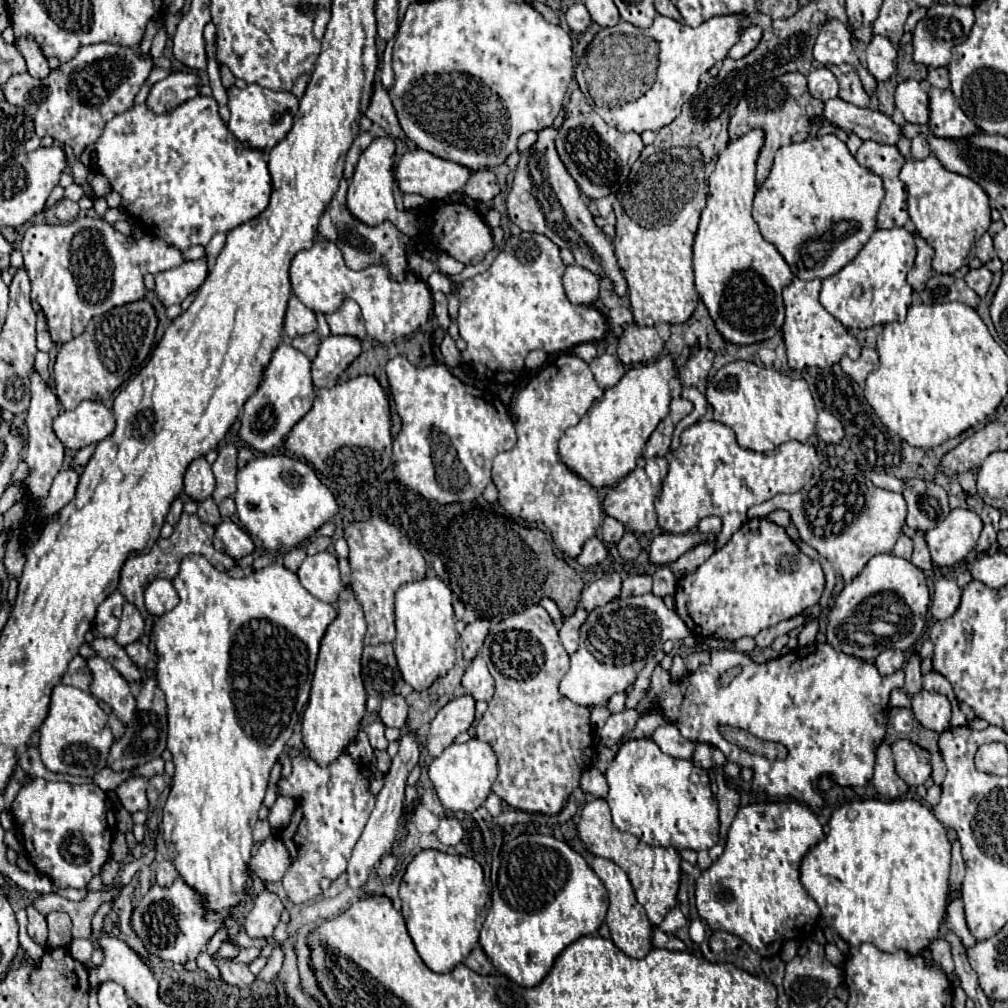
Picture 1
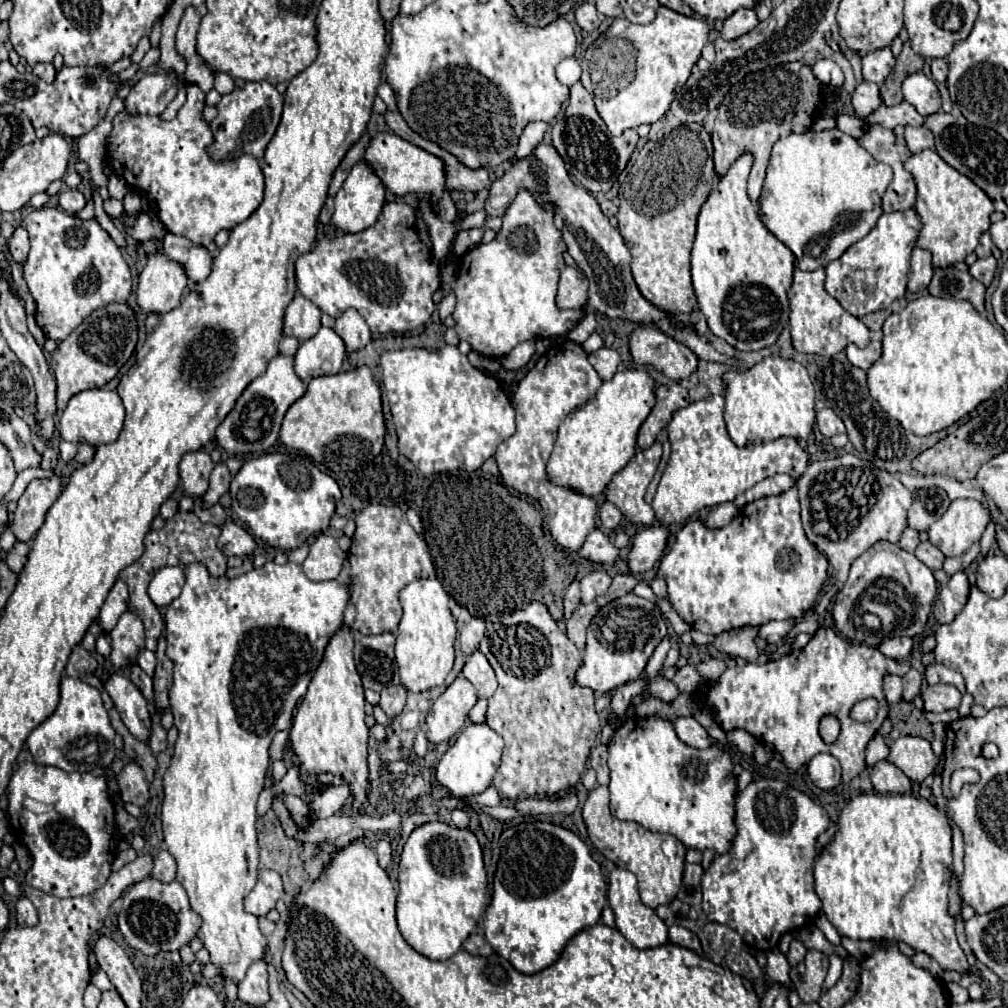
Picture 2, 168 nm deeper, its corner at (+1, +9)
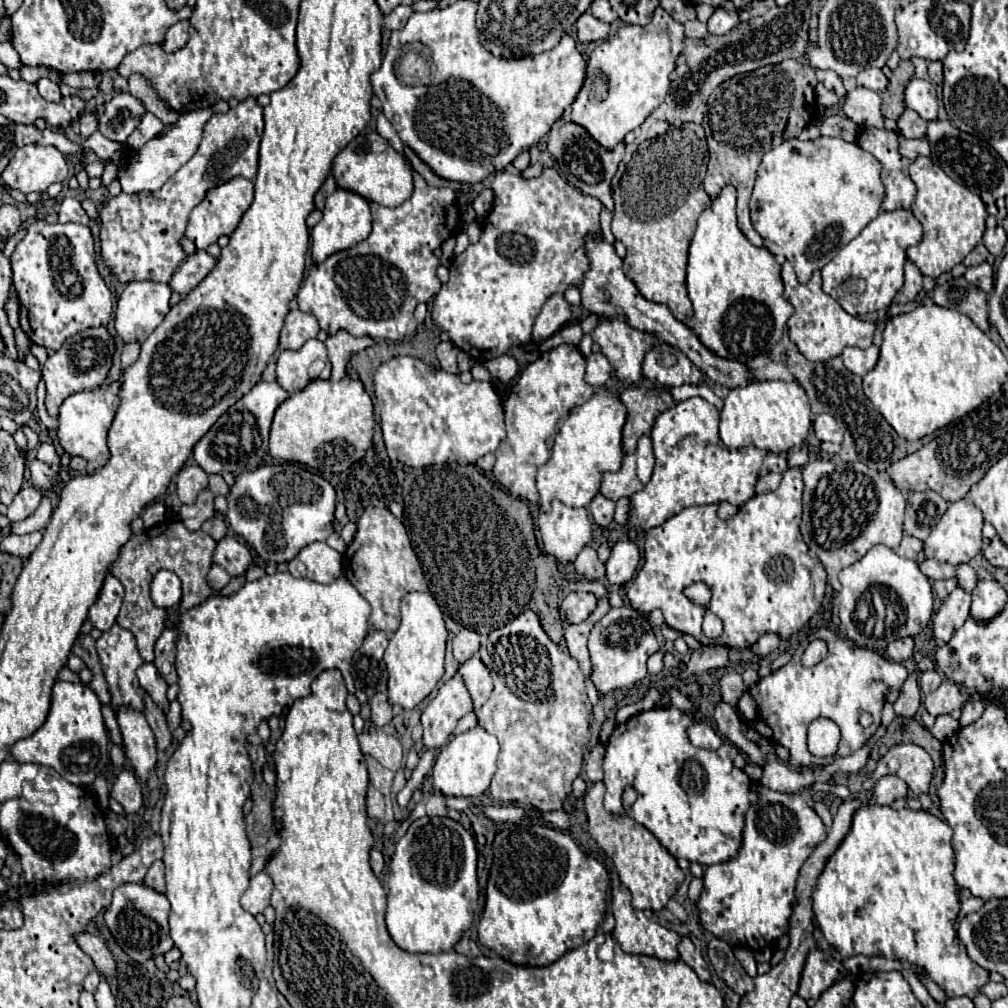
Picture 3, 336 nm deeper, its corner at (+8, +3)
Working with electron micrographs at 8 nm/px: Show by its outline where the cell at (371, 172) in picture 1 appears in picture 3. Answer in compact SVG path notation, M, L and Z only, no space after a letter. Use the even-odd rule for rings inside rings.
M336 190L334 194L328 196L326 200L326 208L324 208L324 216L322 220L312 228L310 238L312 238L312 260L314 264L324 262L328 256L332 256L334 252L340 250L348 250L352 246L356 246L358 242L362 242L364 238L368 238L372 230L372 216L370 216L370 204L348 190Z

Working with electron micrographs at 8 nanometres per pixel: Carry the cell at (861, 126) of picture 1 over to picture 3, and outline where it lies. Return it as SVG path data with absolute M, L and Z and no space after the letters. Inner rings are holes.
M906 108L904 114L898 120L898 132L904 138L924 138L926 136L926 126L928 122L922 120L914 110Z

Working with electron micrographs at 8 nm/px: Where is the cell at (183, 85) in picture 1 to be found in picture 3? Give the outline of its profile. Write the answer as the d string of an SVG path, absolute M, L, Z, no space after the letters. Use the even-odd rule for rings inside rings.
M128 92L116 94L110 102L106 102L104 114L98 118L98 130L114 142L126 142L126 138L138 126L142 114L144 106L138 98L130 96Z

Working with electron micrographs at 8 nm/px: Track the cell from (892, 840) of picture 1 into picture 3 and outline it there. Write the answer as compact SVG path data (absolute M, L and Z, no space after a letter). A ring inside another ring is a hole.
M866 804L860 810L856 810L848 836L844 838L844 842L840 844L840 848L834 852L834 856L826 862L826 868L820 874L818 882L816 882L812 900L814 900L814 916L816 916L816 922L818 922L818 928L824 934L826 942L830 946L834 946L846 958L862 954L862 956L868 956L868 958L870 956L884 956L884 958L894 958L894 960L906 960L906 962L910 962L914 966L924 968L926 974L946 992L948 998L954 998L954 996L974 998L974 996L980 994L980 988L990 980L988 978L990 974L982 966L976 966L976 962L972 962L972 958L968 958L966 946L960 942L958 932L954 928L954 922L956 922L958 912L960 912L960 888L958 888L952 872L954 872L954 850L952 850L952 828L948 826L948 822L944 822L944 820L936 818L934 814L924 812L924 810L918 810L918 812L914 812L910 808L894 810L892 806Z

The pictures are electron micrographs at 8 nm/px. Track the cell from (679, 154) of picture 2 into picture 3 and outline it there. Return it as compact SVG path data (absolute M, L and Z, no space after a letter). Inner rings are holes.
M688 122L670 128L656 140L642 142L626 164L614 194L616 210L612 218L612 234L628 248L624 274L638 286L646 300L670 306L680 322L690 322L694 316L686 292L688 246L698 216L712 204L702 188L704 146L706 138L702 128Z

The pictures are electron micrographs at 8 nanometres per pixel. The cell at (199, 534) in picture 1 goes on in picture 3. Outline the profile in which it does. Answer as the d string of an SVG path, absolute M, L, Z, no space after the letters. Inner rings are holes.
M168 520L158 526L152 526L144 534L132 536L120 548L120 554L118 554L116 562L112 562L112 568L110 568L110 572L124 586L124 600L122 600L122 608L120 608L116 622L136 636L140 656L146 662L154 660L154 644L156 644L158 636L164 632L166 622L168 622L168 612L164 608L154 606L152 598L150 598L150 582L152 582L154 574L160 568L176 572L178 578L182 580L182 590L184 590L182 606L184 606L184 610L198 606L216 594L206 582L206 574L212 566L214 548L216 548L216 542L206 532L202 532L202 530L190 532L180 520Z

